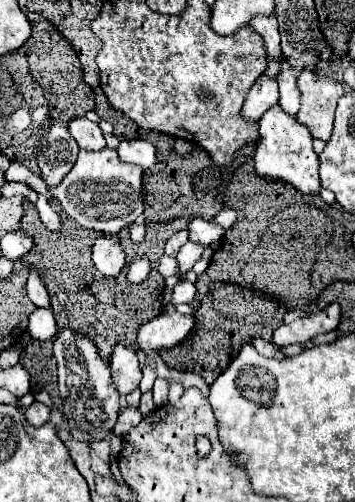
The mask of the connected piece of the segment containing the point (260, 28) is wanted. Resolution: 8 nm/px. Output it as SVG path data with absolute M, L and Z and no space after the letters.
M255 16L251 20L251 26L263 36L265 46L267 46L267 70L265 74L275 78L279 74L279 56L281 56L281 46L279 46L279 32L277 32L277 18L275 16Z

